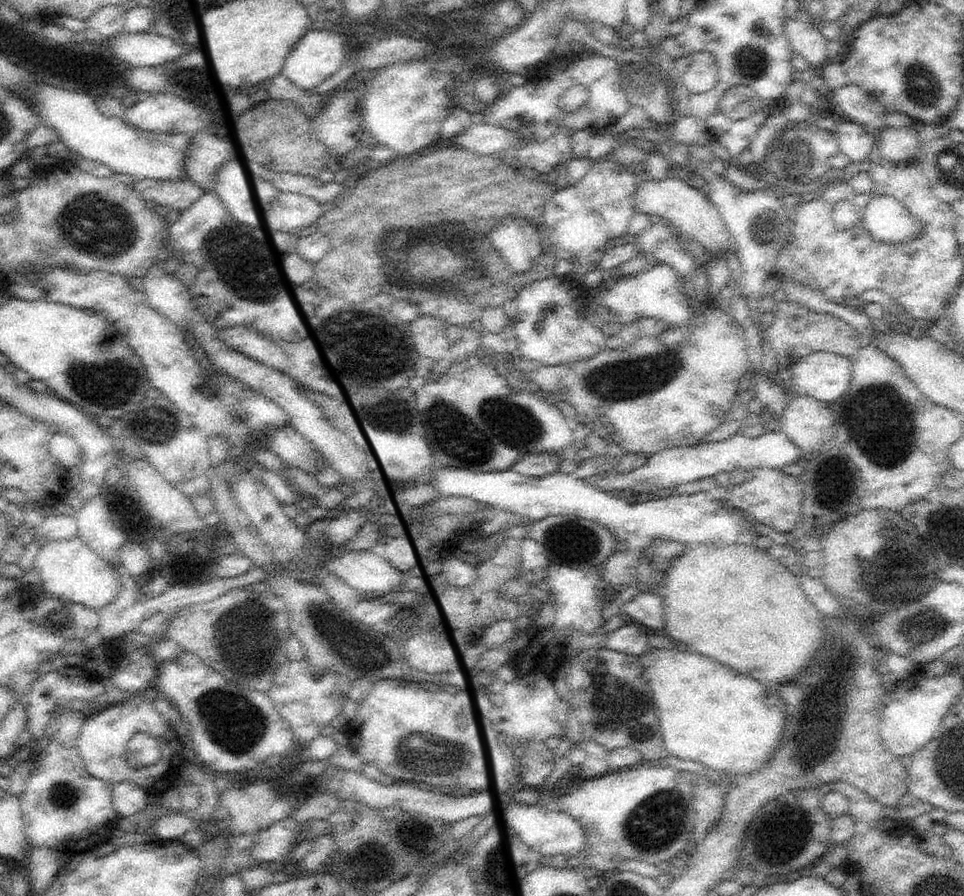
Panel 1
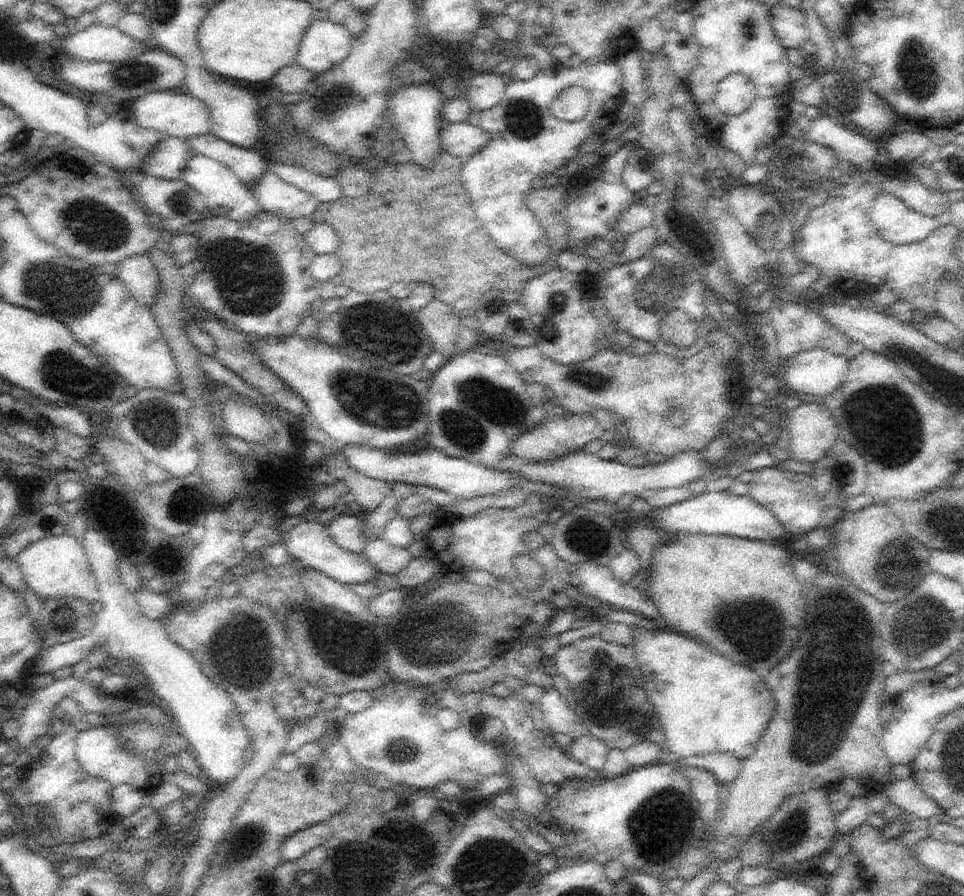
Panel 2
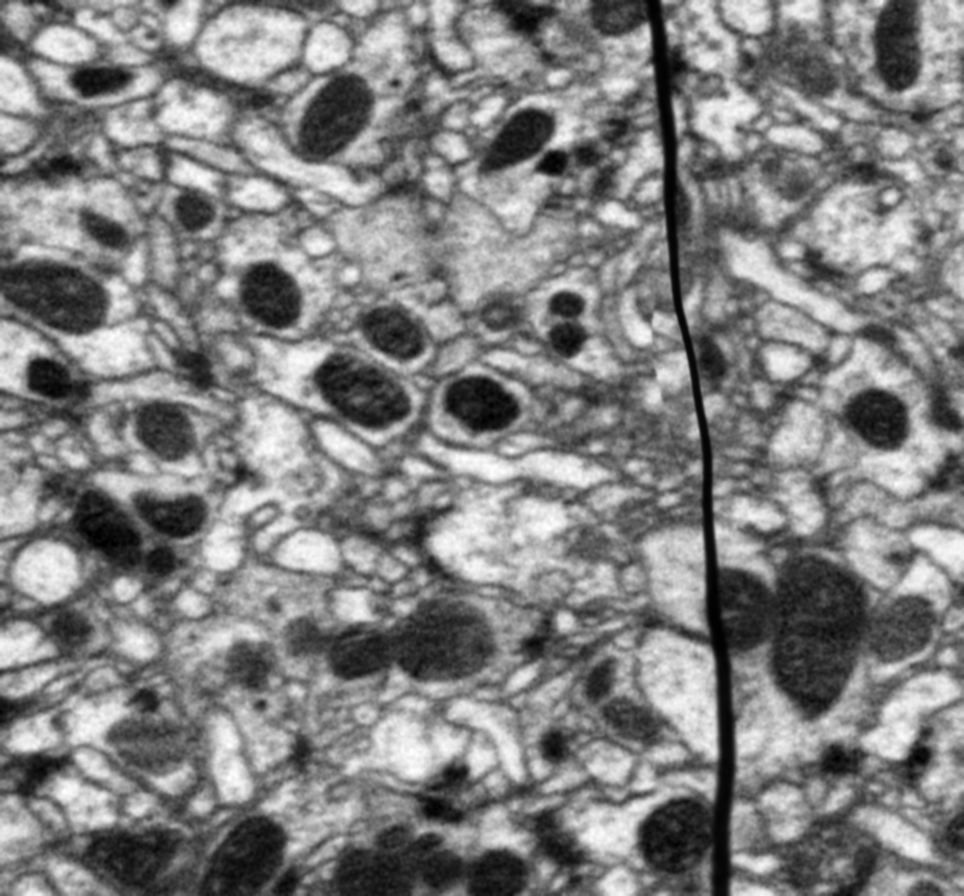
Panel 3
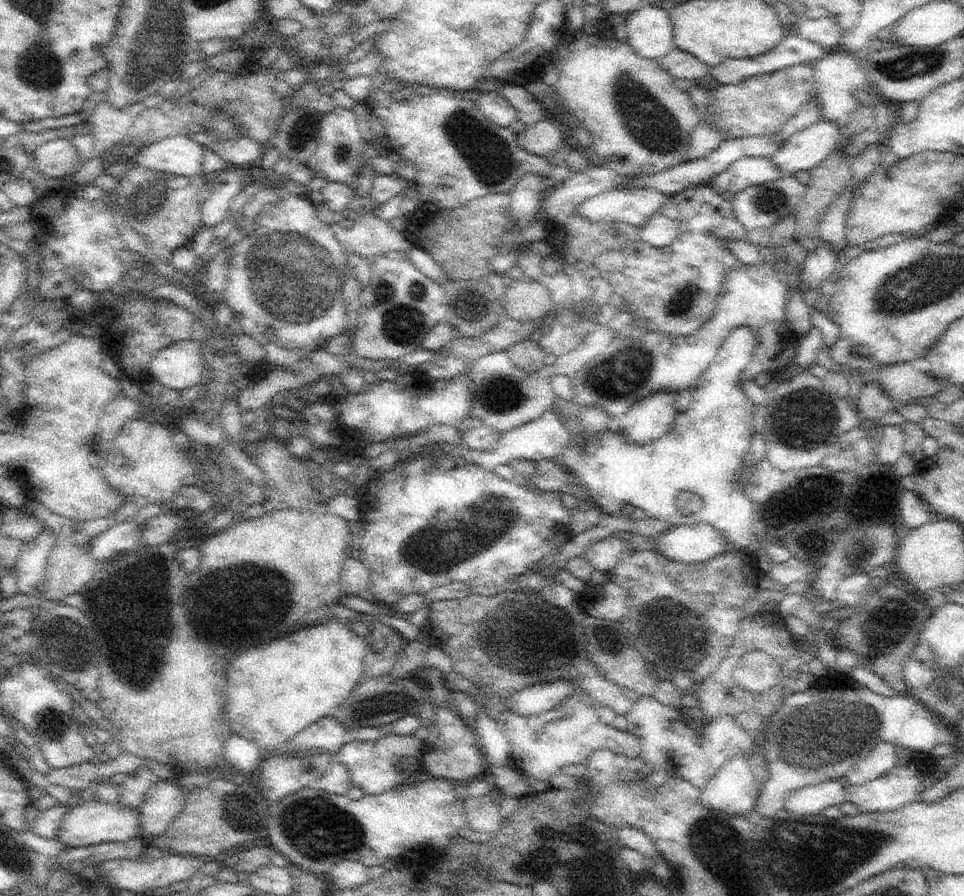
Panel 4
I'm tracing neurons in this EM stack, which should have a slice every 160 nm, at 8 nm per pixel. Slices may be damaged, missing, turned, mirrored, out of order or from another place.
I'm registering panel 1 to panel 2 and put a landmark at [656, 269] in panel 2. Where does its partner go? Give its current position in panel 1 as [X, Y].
[649, 271]

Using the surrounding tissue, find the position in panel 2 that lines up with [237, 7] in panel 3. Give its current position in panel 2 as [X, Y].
[230, 0]

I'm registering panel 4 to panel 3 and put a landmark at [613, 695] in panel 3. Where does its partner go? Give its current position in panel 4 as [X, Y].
[368, 687]

